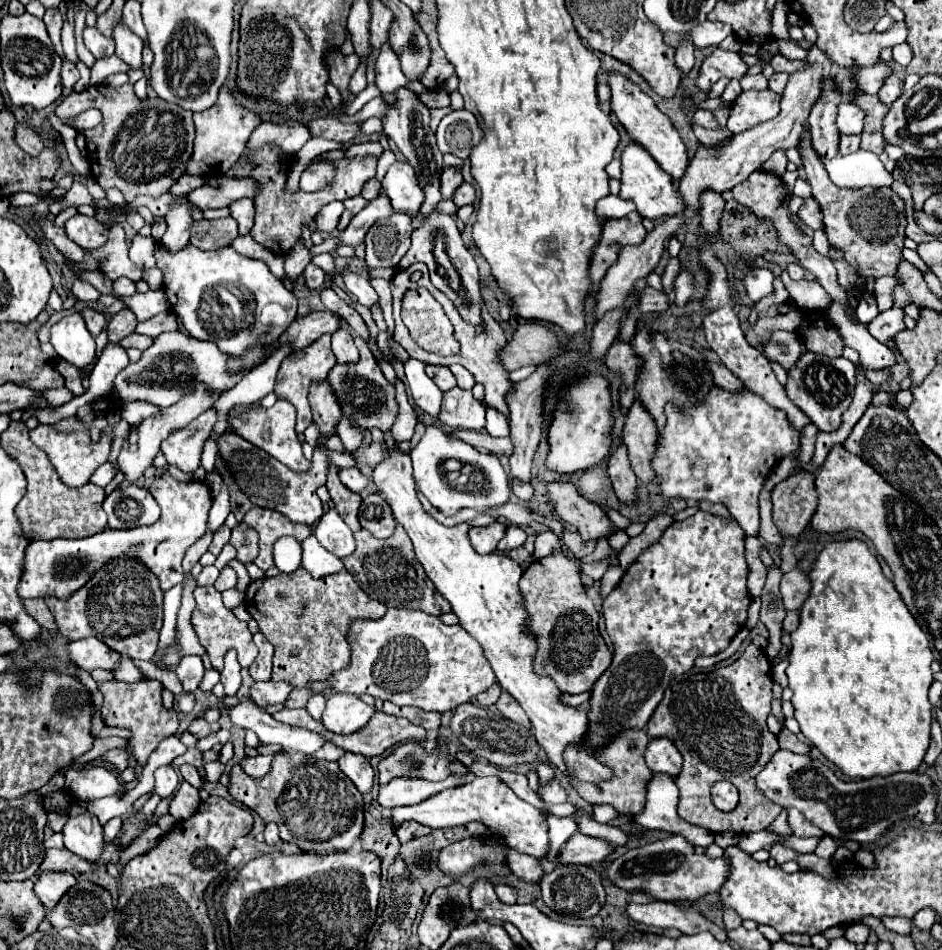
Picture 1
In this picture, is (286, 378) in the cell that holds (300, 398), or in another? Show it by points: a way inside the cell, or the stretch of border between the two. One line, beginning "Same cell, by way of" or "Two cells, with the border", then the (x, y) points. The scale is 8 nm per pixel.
Same cell, by way of (297, 387)

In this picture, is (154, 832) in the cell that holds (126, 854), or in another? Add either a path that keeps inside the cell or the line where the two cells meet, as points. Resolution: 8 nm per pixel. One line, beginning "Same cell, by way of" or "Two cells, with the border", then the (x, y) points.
Same cell, by way of (143, 839)

